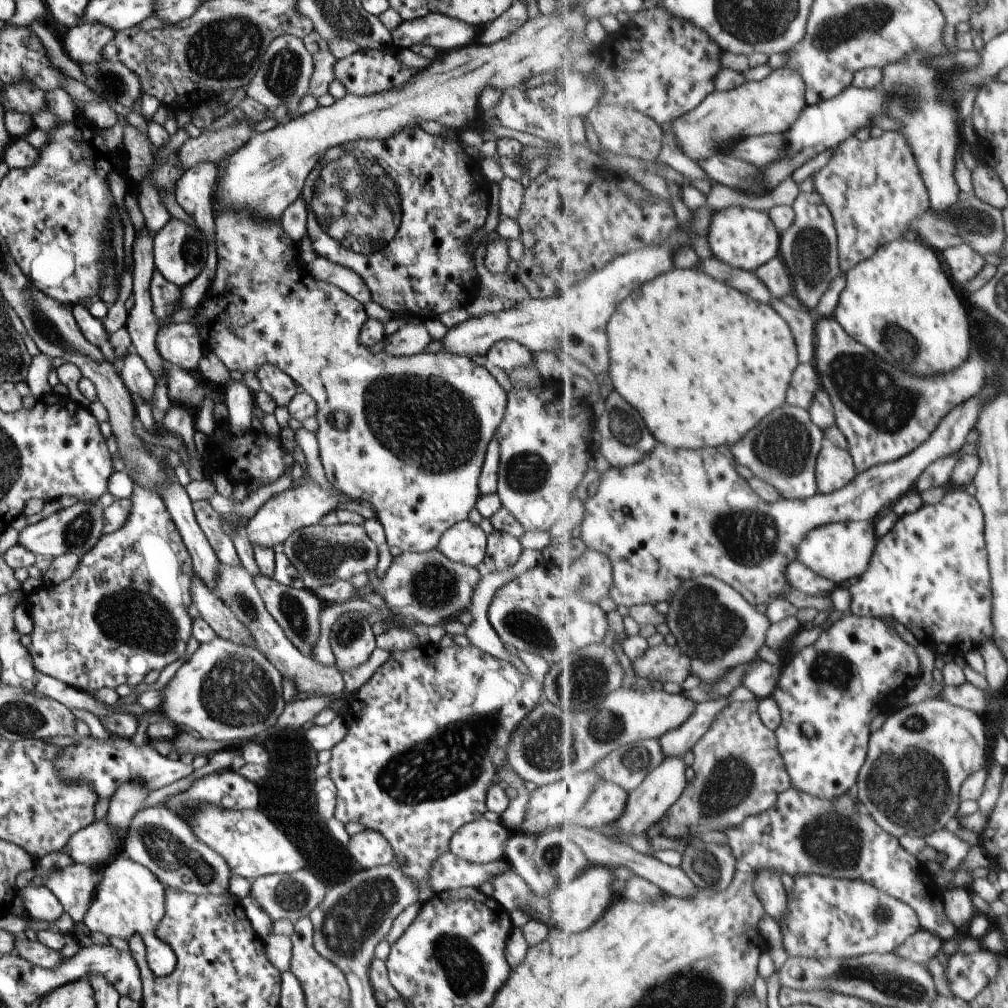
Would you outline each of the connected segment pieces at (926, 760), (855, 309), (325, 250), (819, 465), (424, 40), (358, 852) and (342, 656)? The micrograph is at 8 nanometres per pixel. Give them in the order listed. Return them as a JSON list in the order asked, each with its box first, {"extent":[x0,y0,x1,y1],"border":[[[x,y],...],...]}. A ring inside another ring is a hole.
[{"extent":[857,696,988,839],"border":[[[936,696],[904,706],[891,714],[880,729],[872,732],[868,761],[858,778],[857,797],[877,824],[889,834],[898,839],[905,835],[925,838],[932,832],[952,826],[959,812],[964,782],[988,765],[987,734],[983,720],[976,712],[957,707]]]},{"extent":[835,238,973,377],"border":[[[901,238],[890,242],[870,259],[851,269],[847,276],[848,285],[841,293],[835,318],[853,338],[864,343],[883,360],[919,377],[939,377],[953,372],[969,360],[973,340],[967,308],[955,292],[951,278],[943,270],[939,256],[922,240],[908,242]]]},{"extent":[300,126,489,322],"border":[[[417,126],[400,130],[399,133],[396,132],[384,141],[370,139],[369,141],[349,142],[327,149],[327,152],[316,164],[316,170],[310,172],[305,179],[300,197],[309,207],[310,212],[306,222],[306,235],[317,256],[355,272],[365,282],[371,301],[381,308],[385,308],[387,313],[390,312],[397,316],[408,315],[420,322],[436,320],[439,314],[453,309],[465,309],[477,295],[479,283],[474,255],[478,255],[478,253],[469,242],[474,233],[482,229],[485,224],[489,207],[489,185],[489,181],[484,179],[480,173],[479,162],[463,153],[457,140],[430,135]]]},{"extent":[816,441,859,493],"border":[[[824,441],[816,462],[816,479],[821,493],[835,493],[856,480],[859,471],[855,459],[845,445]]]},{"extent":[390,9,478,53],"border":[[[431,9],[422,18],[401,21],[399,26],[390,30],[390,42],[396,49],[409,49],[413,44],[424,44],[441,53],[475,42],[478,30]]]},{"extent":[347,829,394,869],"border":[[[363,829],[348,838],[347,852],[361,869],[370,869],[392,862],[394,856],[389,843],[377,830]]]},{"extent":[329,611,375,672],"border":[[[361,611],[343,613],[329,626],[333,666],[339,672],[357,668],[375,650],[375,636],[363,614]]]}]

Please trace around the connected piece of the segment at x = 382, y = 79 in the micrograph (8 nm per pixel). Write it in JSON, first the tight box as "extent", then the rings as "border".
{"extent":[332,47,417,96],"border":[[[389,47],[383,49],[358,48],[351,55],[335,61],[332,68],[334,80],[339,81],[347,93],[355,96],[369,96],[389,90],[391,87],[404,85],[417,70],[402,65],[388,50]]]}

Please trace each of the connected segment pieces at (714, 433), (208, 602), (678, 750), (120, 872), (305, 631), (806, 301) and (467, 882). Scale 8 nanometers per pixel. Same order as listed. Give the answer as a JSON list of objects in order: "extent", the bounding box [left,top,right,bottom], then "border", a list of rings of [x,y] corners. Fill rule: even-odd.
[{"extent":[608,266,800,449],"border":[[[694,266],[692,269],[671,269],[665,274],[659,275],[652,281],[646,282],[639,290],[628,296],[623,304],[620,304],[617,312],[612,316],[608,324],[608,337],[610,340],[611,364],[609,376],[615,390],[639,410],[644,416],[645,422],[659,442],[664,442],[670,447],[678,449],[704,449],[705,447],[718,447],[723,445],[733,446],[752,432],[759,422],[773,413],[773,410],[781,408],[788,402],[788,392],[792,386],[792,380],[796,370],[800,366],[800,354],[798,346],[789,324],[775,312],[769,303],[759,302],[740,290],[727,286],[701,269]]]},{"extent":[190,577,257,649],"border":[[[192,577],[190,599],[217,637],[257,649],[251,631],[207,588],[199,577]]]},{"extent":[659,697,729,758],"border":[[[720,697],[717,700],[699,703],[696,713],[691,718],[689,718],[689,720],[685,722],[684,725],[681,725],[679,729],[673,729],[672,731],[669,731],[659,739],[665,758],[682,758],[682,756],[685,756],[689,750],[693,751],[701,738],[708,734],[708,730],[711,728],[715,718],[717,718],[717,715],[719,715],[729,703],[728,697]]]},{"extent":[81,854,176,977],"border":[[[117,854],[104,865],[101,880],[94,888],[94,897],[81,922],[90,932],[101,932],[107,937],[116,936],[126,941],[135,936],[141,938],[148,967],[154,975],[164,977],[173,970],[176,963],[174,952],[155,934],[164,916],[165,891],[165,886],[147,868]]]},{"extent":[251,573,324,658],"border":[[[255,573],[251,578],[264,607],[273,620],[279,625],[279,628],[282,628],[284,635],[294,644],[294,647],[309,658],[310,650],[320,633],[318,614],[324,602],[305,588],[296,589],[279,584],[276,580],[261,573]]]},{"extent":[780,192,843,309],"border":[[[802,192],[794,204],[796,219],[786,233],[781,234],[780,254],[794,280],[794,292],[804,309],[816,308],[835,278],[843,274],[836,220],[819,192]]]},{"extent":[428,851,509,893],"border":[[[451,851],[436,858],[428,872],[428,885],[433,893],[473,887],[477,889],[489,877],[509,869],[505,859],[493,861],[484,865],[473,864],[457,858]]]}]

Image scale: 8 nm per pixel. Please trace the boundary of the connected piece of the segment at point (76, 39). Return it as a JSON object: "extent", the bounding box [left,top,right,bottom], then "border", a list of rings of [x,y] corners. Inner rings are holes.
{"extent":[60,22,114,65],"border":[[[98,22],[75,24],[73,27],[69,28],[65,37],[63,37],[60,42],[62,50],[76,65],[95,65],[103,59],[100,51],[102,46],[111,41],[114,34],[114,30],[99,25]]]}

